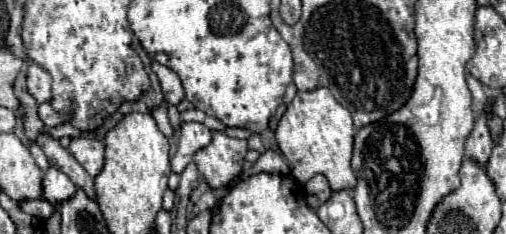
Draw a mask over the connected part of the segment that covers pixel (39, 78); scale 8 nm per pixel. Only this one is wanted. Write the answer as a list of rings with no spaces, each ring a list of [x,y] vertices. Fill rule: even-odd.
[[[26,61],[26,67],[28,67],[28,71],[26,71],[26,87],[28,87],[28,91],[30,91],[30,95],[38,101],[38,103],[44,103],[44,101],[48,101],[50,99],[50,85],[52,85],[52,79],[50,79],[50,75],[42,69],[42,67],[38,67],[34,61]]]

